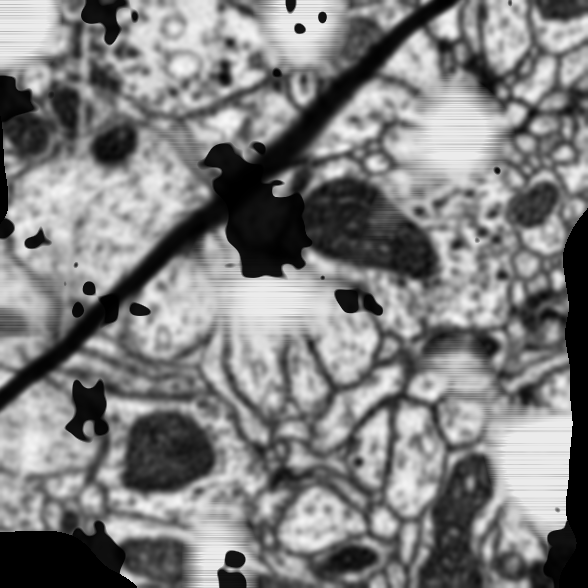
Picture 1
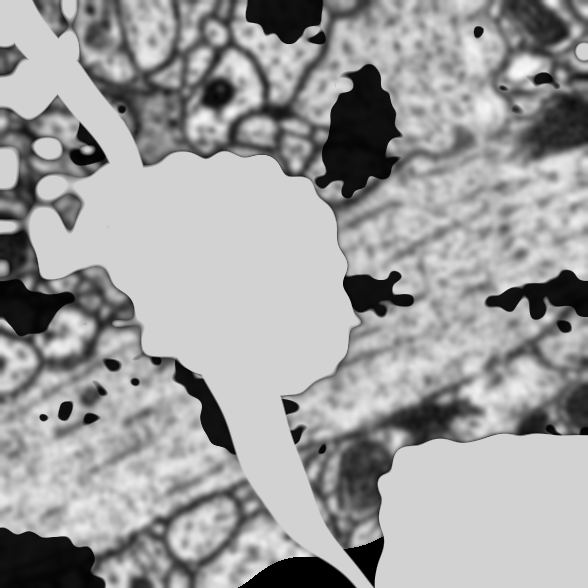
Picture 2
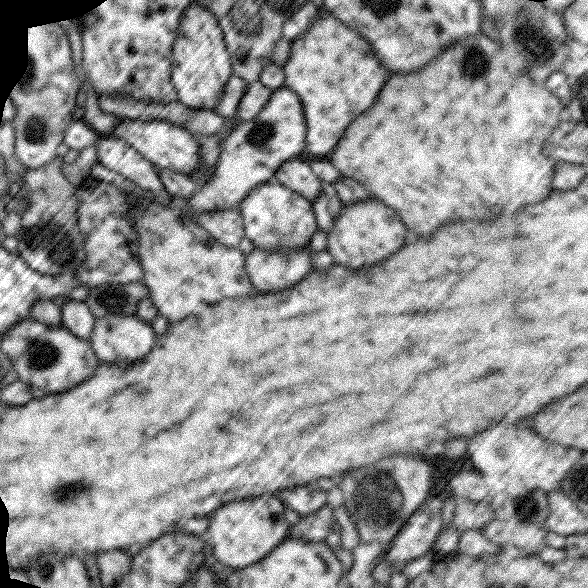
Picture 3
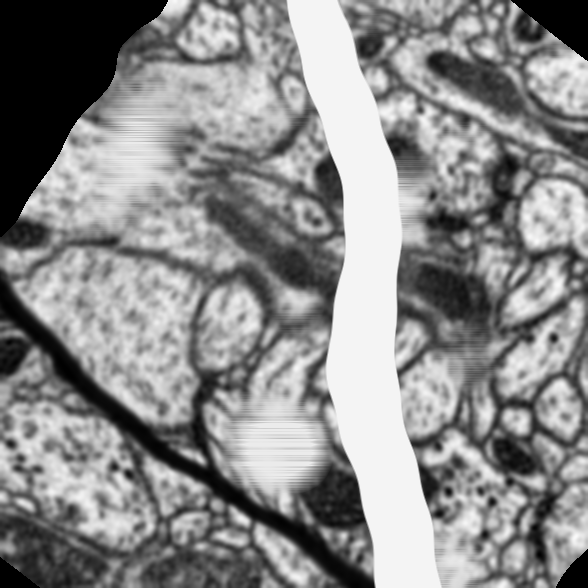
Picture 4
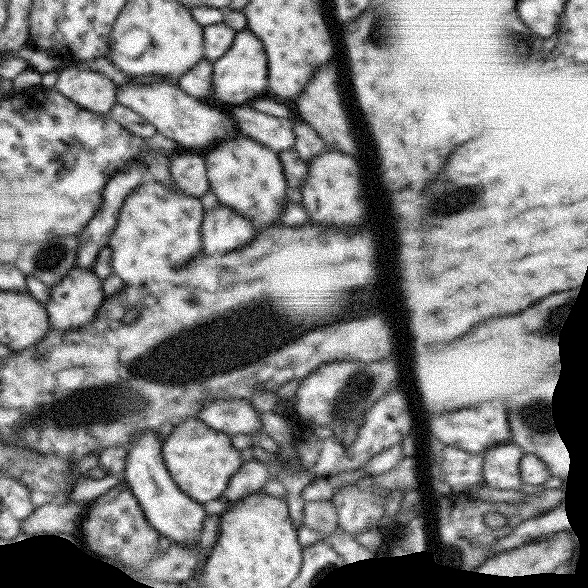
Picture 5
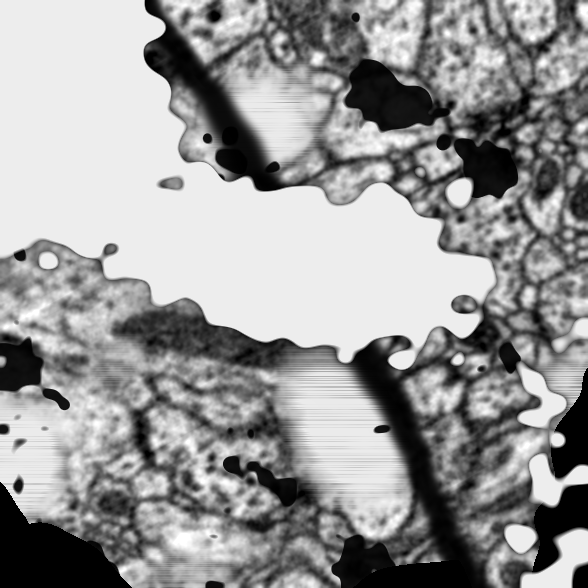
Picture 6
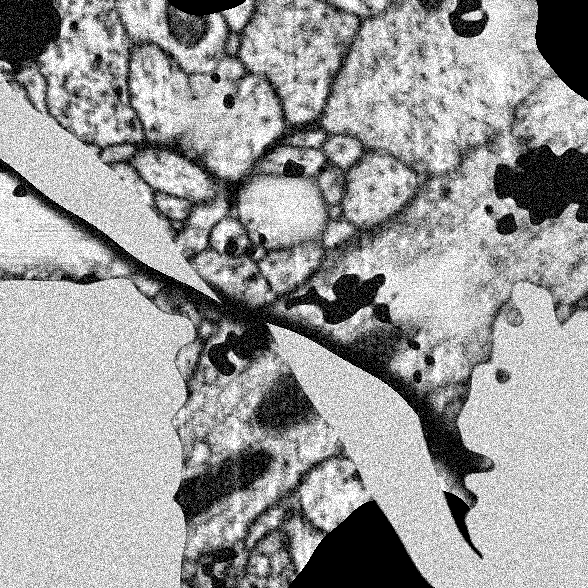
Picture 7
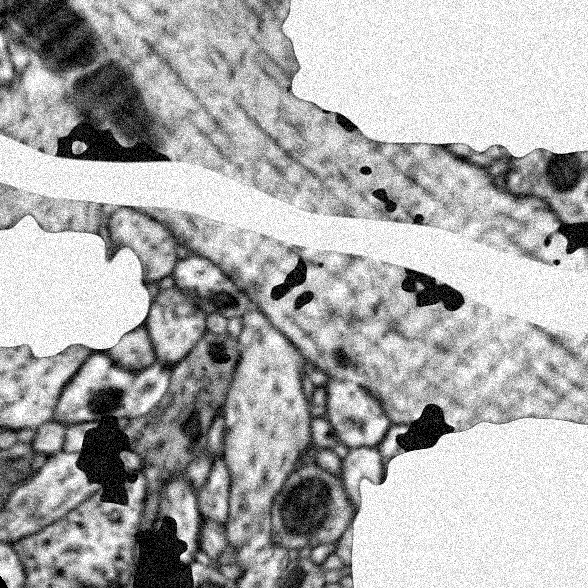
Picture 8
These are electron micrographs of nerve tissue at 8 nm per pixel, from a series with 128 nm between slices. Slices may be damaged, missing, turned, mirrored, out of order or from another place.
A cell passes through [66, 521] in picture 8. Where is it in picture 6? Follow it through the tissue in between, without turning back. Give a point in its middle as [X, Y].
[468, 68]

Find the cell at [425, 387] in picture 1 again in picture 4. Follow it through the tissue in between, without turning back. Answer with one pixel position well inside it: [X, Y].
[517, 419]

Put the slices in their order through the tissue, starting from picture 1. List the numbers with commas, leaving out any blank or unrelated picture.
1, 4, 6, 5, 7, 3, 2, 8

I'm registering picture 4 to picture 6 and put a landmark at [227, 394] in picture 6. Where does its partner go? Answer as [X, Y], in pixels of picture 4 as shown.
[314, 212]

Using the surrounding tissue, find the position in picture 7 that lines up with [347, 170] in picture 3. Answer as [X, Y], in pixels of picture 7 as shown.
[340, 119]

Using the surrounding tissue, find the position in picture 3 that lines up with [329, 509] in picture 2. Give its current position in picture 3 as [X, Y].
[337, 547]

